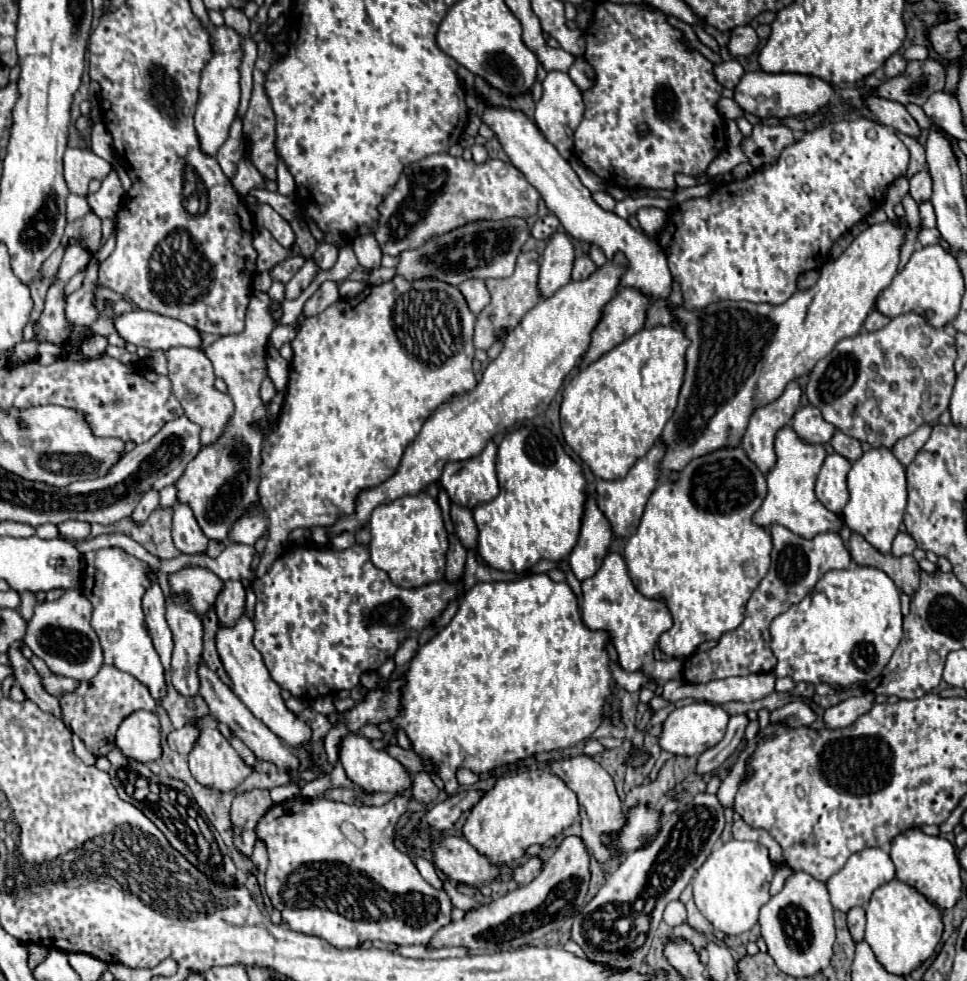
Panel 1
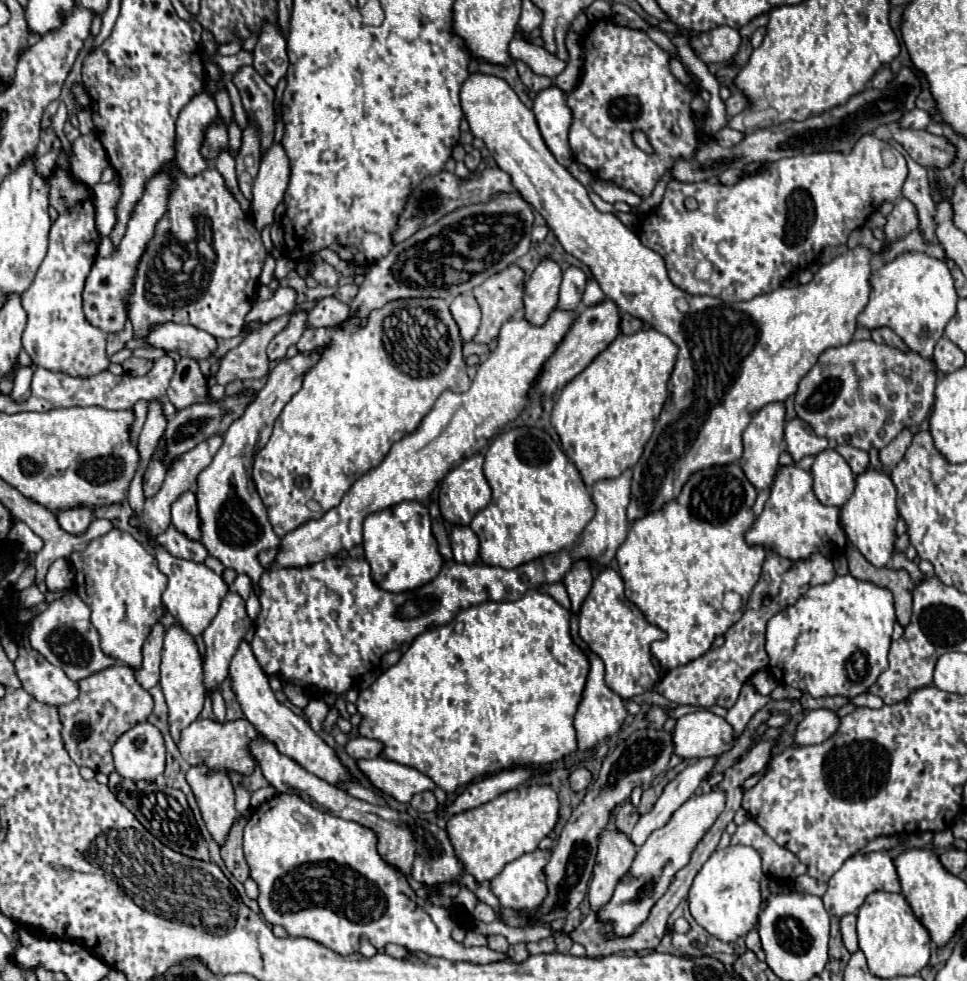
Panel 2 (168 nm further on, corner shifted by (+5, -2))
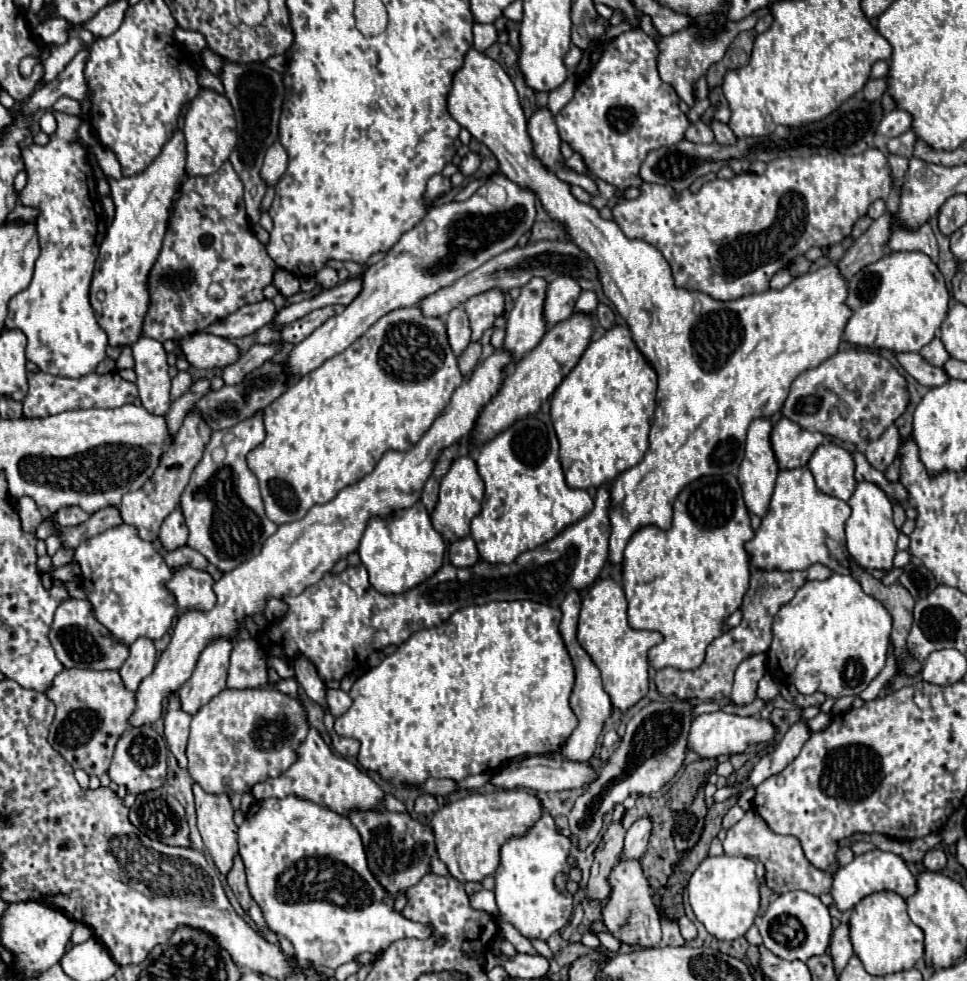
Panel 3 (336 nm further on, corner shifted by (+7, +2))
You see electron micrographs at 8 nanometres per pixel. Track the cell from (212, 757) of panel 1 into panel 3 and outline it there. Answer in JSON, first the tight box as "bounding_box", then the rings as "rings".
{"bounding_box":[194,783,238,875],"rings":[[[194,783],[194,797],[198,813],[198,831],[202,835],[202,841],[220,873],[226,875],[238,853],[238,827],[232,819],[234,809],[230,797],[226,793],[206,793],[198,783]]]}

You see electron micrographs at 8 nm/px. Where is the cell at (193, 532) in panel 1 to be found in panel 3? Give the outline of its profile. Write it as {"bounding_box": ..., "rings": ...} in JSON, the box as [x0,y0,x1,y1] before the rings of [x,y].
{"bounding_box":[152,539,208,569],"rings":[[[154,539],[152,543],[154,543],[154,547],[158,549],[158,553],[162,555],[162,559],[168,563],[170,569],[180,567],[180,565],[190,565],[190,567],[194,567],[194,569],[206,569],[206,565],[208,565],[208,561],[206,561],[198,551],[190,549],[188,545],[178,547],[178,549],[172,549],[172,551],[166,551],[164,545],[160,543],[160,539]]]}

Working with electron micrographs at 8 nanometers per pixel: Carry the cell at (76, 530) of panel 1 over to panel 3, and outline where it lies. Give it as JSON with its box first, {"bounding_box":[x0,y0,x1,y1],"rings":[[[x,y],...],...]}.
{"bounding_box":[56,507,90,527],"rings":[[[64,507],[64,509],[60,509],[58,513],[56,513],[56,521],[60,523],[60,525],[68,525],[68,527],[72,527],[72,525],[80,525],[80,523],[84,523],[86,519],[88,519],[90,515],[84,511],[84,509],[80,509],[80,507]]]}

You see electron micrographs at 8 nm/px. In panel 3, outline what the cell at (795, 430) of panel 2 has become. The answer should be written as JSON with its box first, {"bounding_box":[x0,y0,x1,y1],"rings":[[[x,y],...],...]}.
{"bounding_box":[770,417,824,469],"rings":[[[782,417],[770,435],[772,449],[782,469],[794,469],[808,463],[814,449],[824,441],[822,433],[812,433],[798,427],[794,421]]]}

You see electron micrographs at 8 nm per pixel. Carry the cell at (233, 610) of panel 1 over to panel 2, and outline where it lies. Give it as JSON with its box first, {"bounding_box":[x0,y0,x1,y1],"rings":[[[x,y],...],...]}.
{"bounding_box":[202,591,254,697],"rings":[[[230,591],[222,605],[220,605],[220,611],[218,615],[212,619],[212,623],[204,629],[204,645],[206,645],[206,659],[202,663],[204,667],[204,689],[206,689],[206,697],[210,697],[210,693],[214,689],[218,689],[218,685],[228,677],[228,665],[230,665],[230,659],[234,657],[240,641],[244,639],[244,635],[248,633],[248,629],[254,627],[254,621],[246,615],[246,607],[244,607],[244,599]]]}

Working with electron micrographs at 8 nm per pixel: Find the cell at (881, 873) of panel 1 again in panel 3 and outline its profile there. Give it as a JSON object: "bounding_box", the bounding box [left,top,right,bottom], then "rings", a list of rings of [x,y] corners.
{"bounding_box":[830,849,914,911],"rings":[[[880,849],[856,855],[848,865],[838,869],[838,873],[834,875],[834,883],[830,887],[830,895],[832,895],[834,907],[838,911],[854,909],[854,905],[860,899],[864,899],[866,895],[872,895],[876,891],[894,891],[894,893],[902,895],[904,899],[914,893],[914,875],[910,873],[910,869],[906,867],[906,863],[900,855],[880,851]]]}

